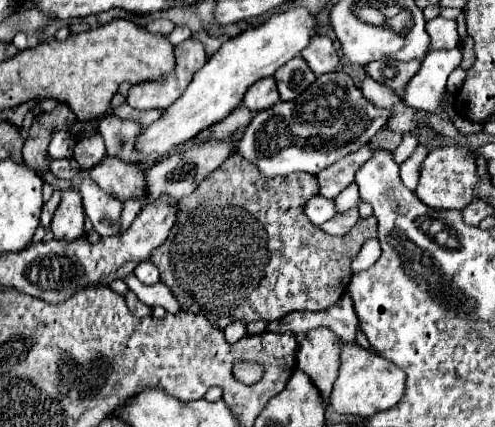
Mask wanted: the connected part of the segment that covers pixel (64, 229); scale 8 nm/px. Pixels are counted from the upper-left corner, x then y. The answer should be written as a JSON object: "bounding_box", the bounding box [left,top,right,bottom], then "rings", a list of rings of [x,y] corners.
{"bounding_box":[51,191,85,241],"rings":[[[63,191],[63,199],[51,221],[51,231],[55,239],[65,239],[65,241],[79,239],[85,233],[83,217],[85,213],[83,213],[83,203],[79,193]]]}

